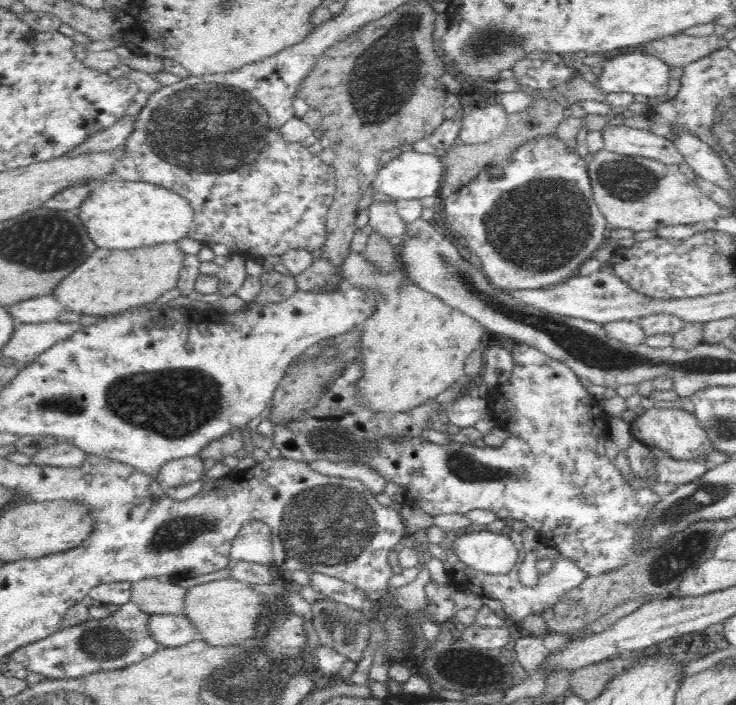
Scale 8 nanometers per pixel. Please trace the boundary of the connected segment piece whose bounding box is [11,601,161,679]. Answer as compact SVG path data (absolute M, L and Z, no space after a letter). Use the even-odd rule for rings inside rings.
M132 601L121 604L120 609L114 611L104 619L93 619L90 617L78 625L63 628L43 640L22 646L16 649L11 657L18 663L24 665L28 671L53 679L80 679L82 676L90 675L98 671L109 671L124 668L129 664L136 664L146 657L152 656L161 648L152 636L150 636L147 624L149 614L144 612Z

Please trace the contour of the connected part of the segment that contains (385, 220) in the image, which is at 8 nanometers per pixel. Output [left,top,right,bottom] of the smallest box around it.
[368,200,406,239]

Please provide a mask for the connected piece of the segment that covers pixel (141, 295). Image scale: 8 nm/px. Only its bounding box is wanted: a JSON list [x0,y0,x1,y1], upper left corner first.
[53,244,185,316]

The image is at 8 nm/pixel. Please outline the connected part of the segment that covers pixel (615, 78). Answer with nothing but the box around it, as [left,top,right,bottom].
[597,51,669,97]

